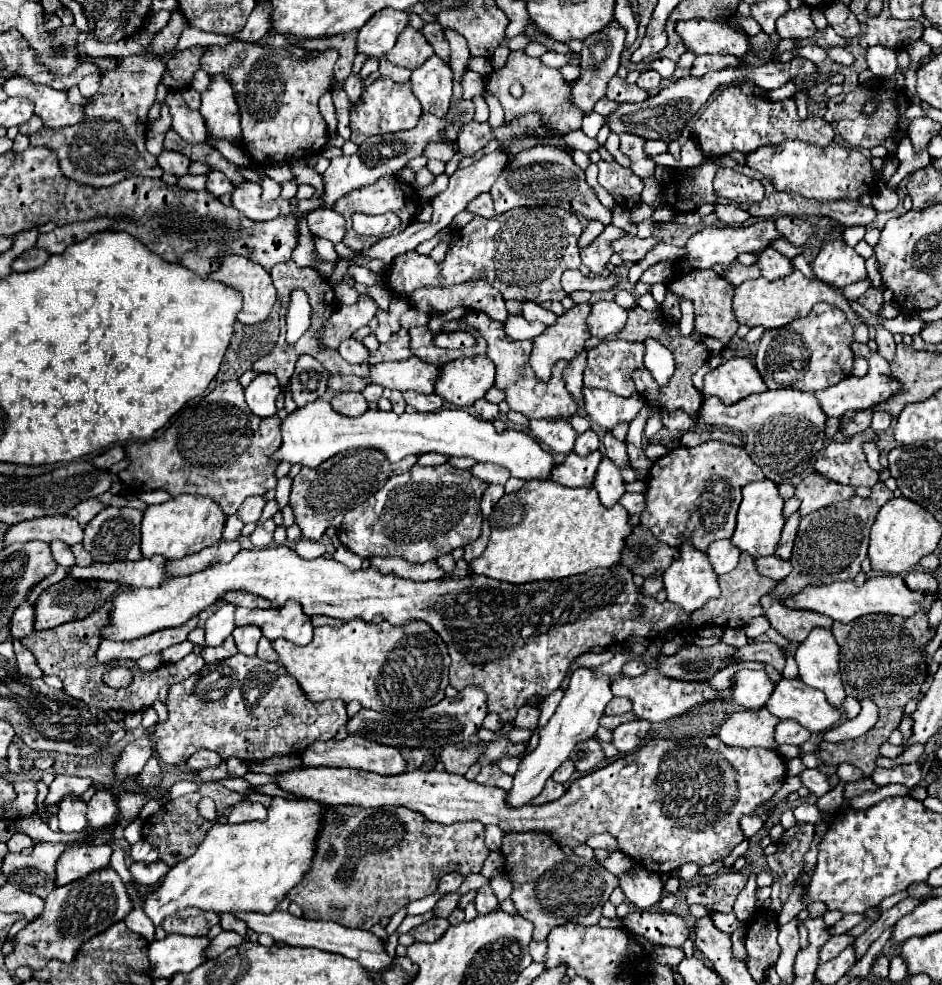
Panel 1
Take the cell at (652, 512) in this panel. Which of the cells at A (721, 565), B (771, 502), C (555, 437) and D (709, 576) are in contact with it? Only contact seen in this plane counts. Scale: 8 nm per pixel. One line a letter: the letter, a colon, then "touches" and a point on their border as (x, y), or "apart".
A: touches (716, 540)
B: touches (740, 503)
C: apart
D: touches (692, 546)

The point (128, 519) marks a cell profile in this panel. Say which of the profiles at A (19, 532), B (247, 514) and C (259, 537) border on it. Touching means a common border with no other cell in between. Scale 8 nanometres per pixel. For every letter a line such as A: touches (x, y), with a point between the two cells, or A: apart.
A: touches (83, 535)
B: apart
C: apart

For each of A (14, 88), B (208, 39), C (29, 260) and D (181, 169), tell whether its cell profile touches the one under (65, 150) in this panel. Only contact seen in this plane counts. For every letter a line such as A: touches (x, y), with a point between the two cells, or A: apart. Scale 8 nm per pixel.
A: touches (68, 125)
B: touches (180, 37)
C: apart
D: touches (158, 164)

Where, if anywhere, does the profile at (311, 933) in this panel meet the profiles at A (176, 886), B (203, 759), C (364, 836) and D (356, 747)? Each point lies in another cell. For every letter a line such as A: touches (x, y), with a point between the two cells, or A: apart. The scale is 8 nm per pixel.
A: touches (255, 911)
B: apart
C: touches (335, 922)
D: apart

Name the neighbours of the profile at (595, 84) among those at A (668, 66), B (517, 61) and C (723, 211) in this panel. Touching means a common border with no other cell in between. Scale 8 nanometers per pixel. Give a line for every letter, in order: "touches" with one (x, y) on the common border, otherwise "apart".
A: apart
B: touches (571, 101)
C: apart

